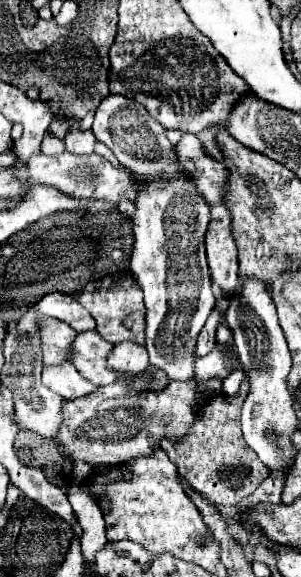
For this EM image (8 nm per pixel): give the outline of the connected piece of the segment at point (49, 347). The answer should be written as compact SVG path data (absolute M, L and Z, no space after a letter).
M39 314L39 334L43 344L43 362L45 364L61 364L65 362L65 352L75 340L77 332L57 318Z

